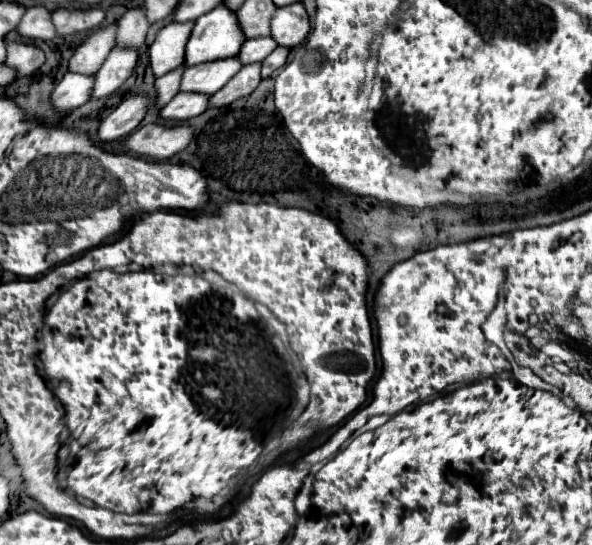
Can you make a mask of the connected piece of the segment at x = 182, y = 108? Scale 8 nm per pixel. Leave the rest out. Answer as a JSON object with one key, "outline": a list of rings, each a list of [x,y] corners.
{"outline":[[[178,92],[170,104],[166,104],[160,110],[160,116],[164,120],[190,120],[198,114],[202,114],[208,108],[208,98],[202,94],[182,94]]]}

